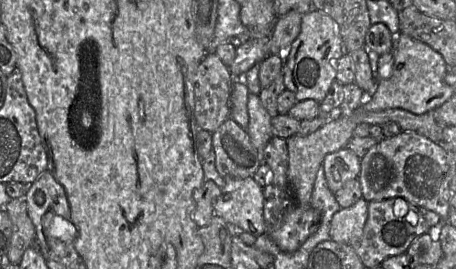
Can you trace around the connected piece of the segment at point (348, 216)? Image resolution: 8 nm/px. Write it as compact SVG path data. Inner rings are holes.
M363 198L348 208L341 208L330 222L330 239L353 245L361 238L367 218L368 202Z

